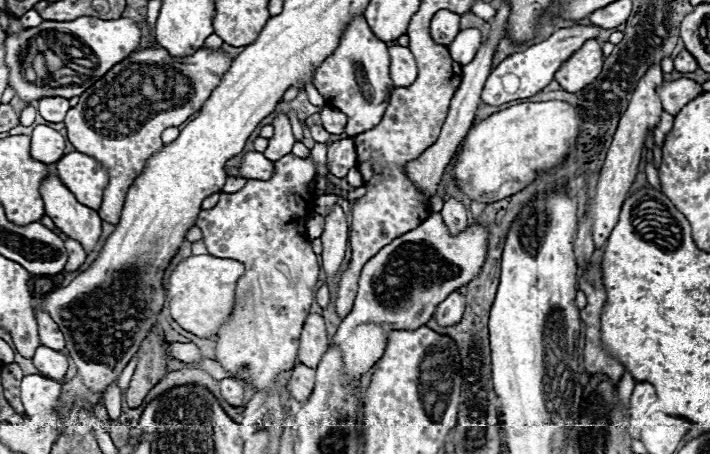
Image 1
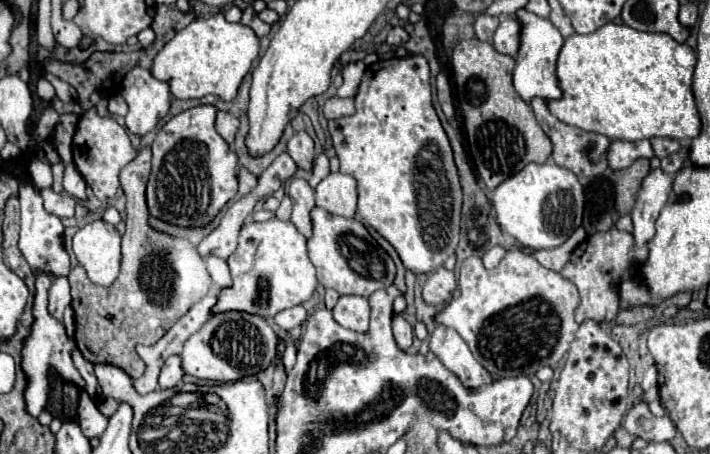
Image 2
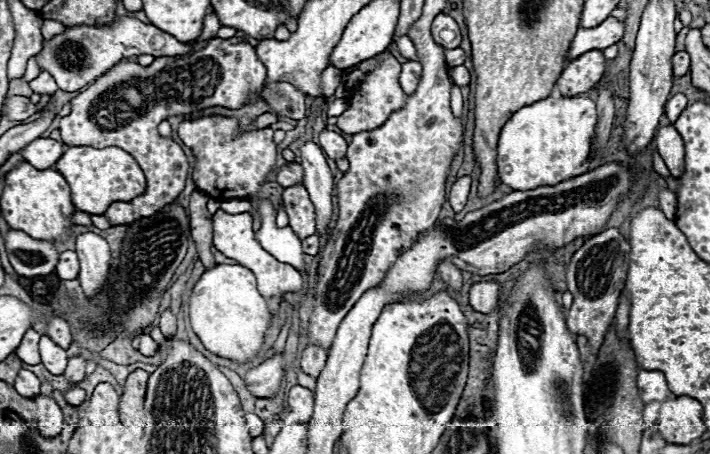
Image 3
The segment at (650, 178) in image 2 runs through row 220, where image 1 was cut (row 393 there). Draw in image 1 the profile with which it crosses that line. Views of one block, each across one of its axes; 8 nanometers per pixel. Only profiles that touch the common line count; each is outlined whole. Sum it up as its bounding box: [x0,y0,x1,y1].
[630,382,656,418]

